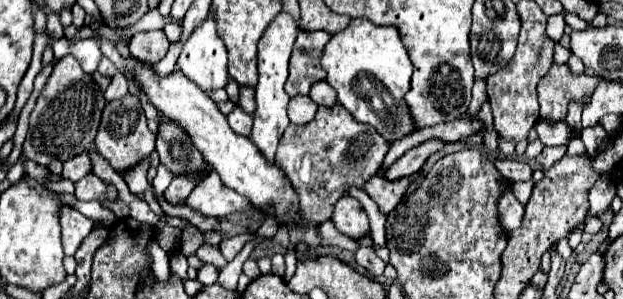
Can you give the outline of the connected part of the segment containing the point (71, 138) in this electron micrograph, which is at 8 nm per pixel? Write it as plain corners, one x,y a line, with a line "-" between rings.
73,55
59,59
35,103
35,109
31,111
29,133
23,143
23,157
39,165
49,165
51,161
65,163
71,157
89,151
101,121
103,107
103,91
97,87
91,75
81,71
77,59
73,59

